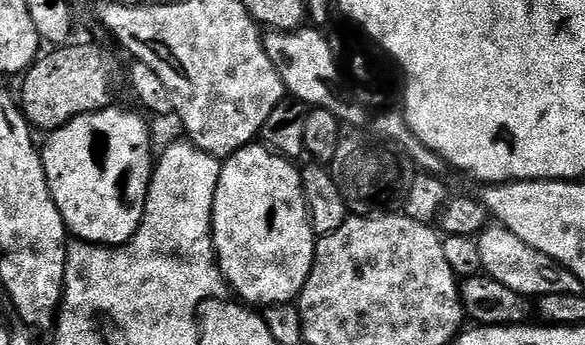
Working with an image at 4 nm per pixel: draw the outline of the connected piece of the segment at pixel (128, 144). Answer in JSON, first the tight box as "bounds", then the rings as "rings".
{"bounds":[42,104,153,246],"rings":[[[112,104],[105,110],[98,110],[92,114],[82,114],[59,130],[50,131],[47,147],[42,147],[43,167],[49,184],[49,192],[53,196],[53,204],[57,204],[57,212],[61,212],[61,220],[65,220],[68,235],[80,242],[93,242],[97,246],[124,246],[137,232],[145,212],[145,200],[149,192],[149,184],[153,173],[153,154],[151,158],[151,130],[147,127],[148,119],[142,113],[134,114],[131,110],[118,110],[118,105]]]}

